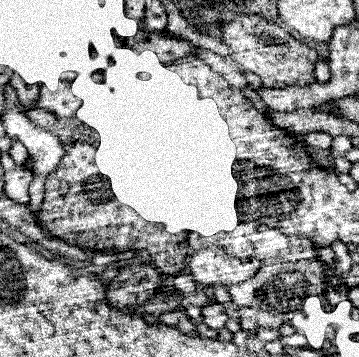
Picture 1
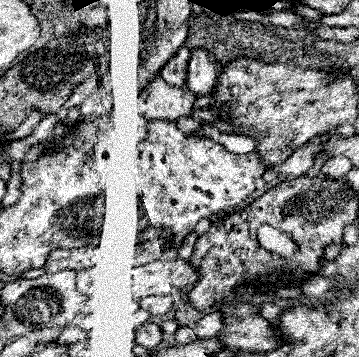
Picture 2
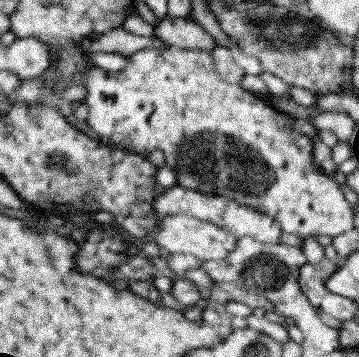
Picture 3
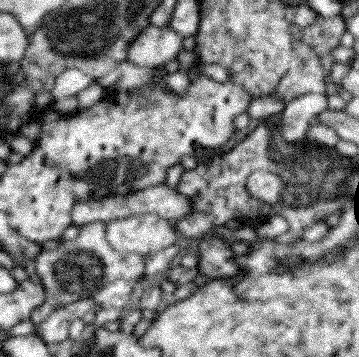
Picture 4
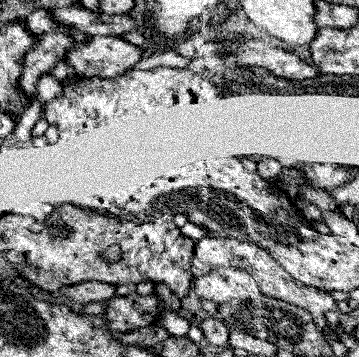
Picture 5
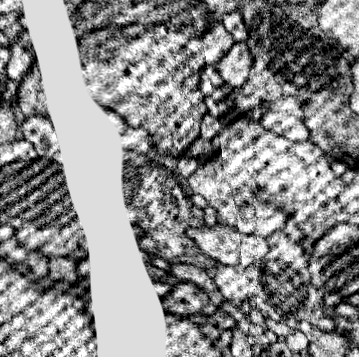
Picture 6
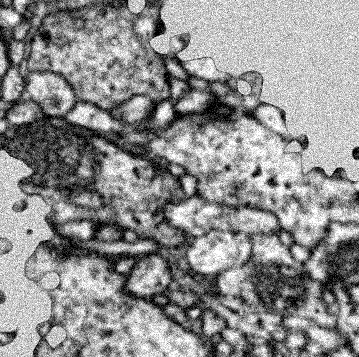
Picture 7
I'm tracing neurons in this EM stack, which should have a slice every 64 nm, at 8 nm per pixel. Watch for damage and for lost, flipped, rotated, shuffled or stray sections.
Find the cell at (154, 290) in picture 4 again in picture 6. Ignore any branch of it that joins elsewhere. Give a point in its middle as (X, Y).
(242, 349)

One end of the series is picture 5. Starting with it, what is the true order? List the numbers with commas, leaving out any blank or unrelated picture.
5, 1, 3, 2, 4, 7, 6

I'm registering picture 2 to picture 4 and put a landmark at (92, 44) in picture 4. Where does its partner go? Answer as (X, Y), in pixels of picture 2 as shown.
(62, 75)

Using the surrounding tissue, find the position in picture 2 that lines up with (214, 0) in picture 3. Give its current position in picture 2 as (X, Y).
(146, 61)

